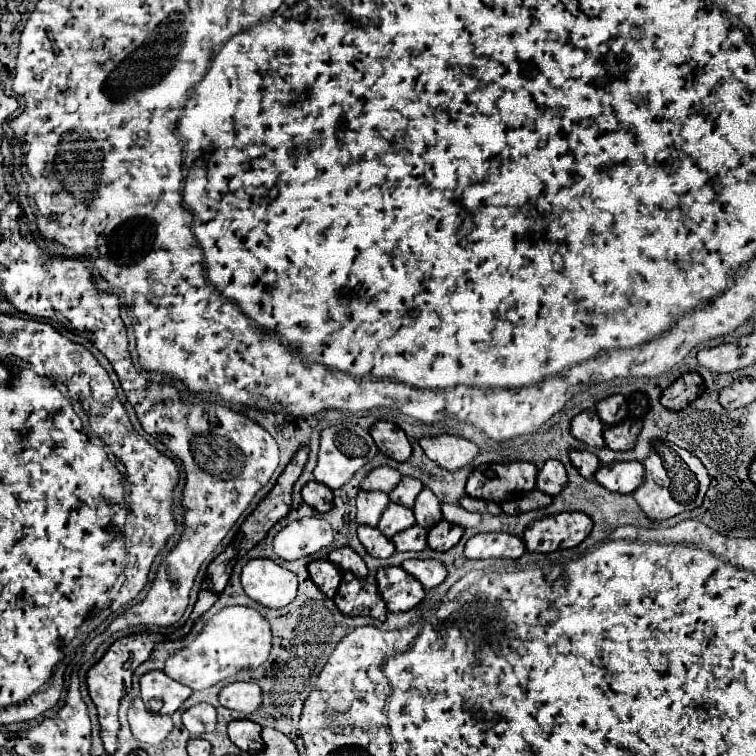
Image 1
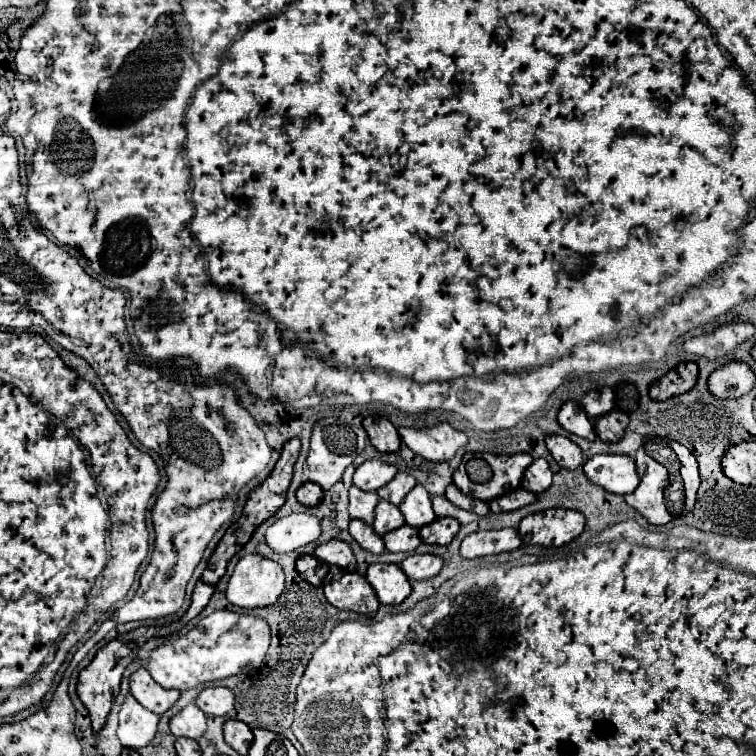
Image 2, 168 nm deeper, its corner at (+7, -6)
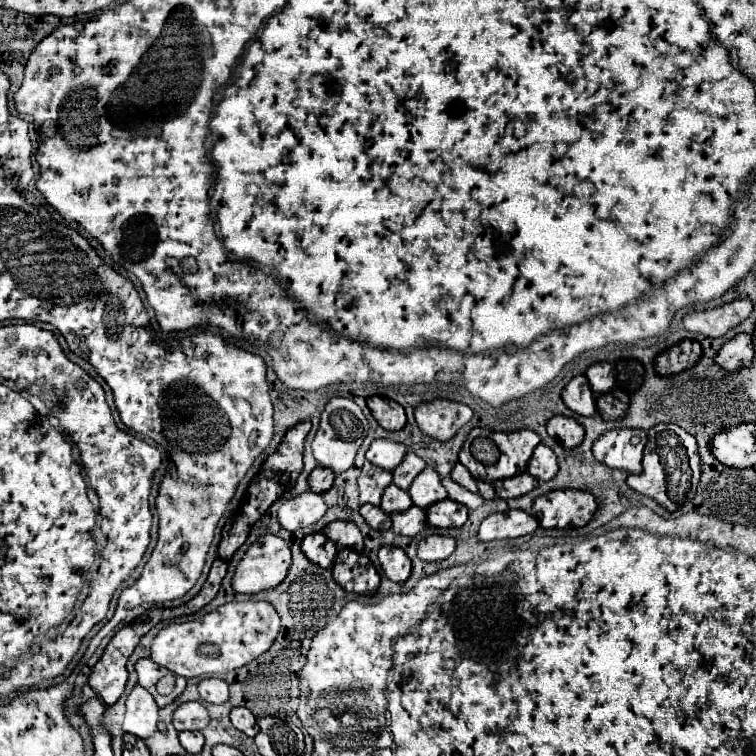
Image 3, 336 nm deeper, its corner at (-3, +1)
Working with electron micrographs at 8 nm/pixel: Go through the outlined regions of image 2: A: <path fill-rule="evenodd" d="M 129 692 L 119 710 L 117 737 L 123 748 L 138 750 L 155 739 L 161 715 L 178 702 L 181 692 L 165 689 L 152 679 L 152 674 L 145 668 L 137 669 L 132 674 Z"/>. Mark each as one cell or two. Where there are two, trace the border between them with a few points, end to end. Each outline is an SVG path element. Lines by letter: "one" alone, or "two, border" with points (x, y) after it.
A: two, border (129, 694), (145, 708), (160, 716)

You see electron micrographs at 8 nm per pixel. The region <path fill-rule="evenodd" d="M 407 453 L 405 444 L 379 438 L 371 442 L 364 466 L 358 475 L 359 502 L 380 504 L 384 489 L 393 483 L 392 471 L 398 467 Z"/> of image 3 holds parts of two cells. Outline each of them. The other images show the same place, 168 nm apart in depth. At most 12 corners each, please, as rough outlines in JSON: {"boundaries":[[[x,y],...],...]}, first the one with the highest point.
{"boundaries":[[[379,438],[365,457],[392,472],[402,462],[405,444]],[[367,459],[358,475],[359,502],[380,504],[392,472]]]}

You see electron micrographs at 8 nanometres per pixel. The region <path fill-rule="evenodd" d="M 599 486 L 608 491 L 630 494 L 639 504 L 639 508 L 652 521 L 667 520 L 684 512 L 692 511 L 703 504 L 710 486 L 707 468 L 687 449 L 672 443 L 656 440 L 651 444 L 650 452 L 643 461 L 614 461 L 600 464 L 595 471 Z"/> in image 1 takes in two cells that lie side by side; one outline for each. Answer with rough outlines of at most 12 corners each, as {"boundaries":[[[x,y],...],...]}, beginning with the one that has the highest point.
{"boundaries":[[[656,440],[632,495],[652,521],[703,504],[707,468]],[[640,461],[600,464],[595,471],[599,486],[630,494],[642,485]]]}

